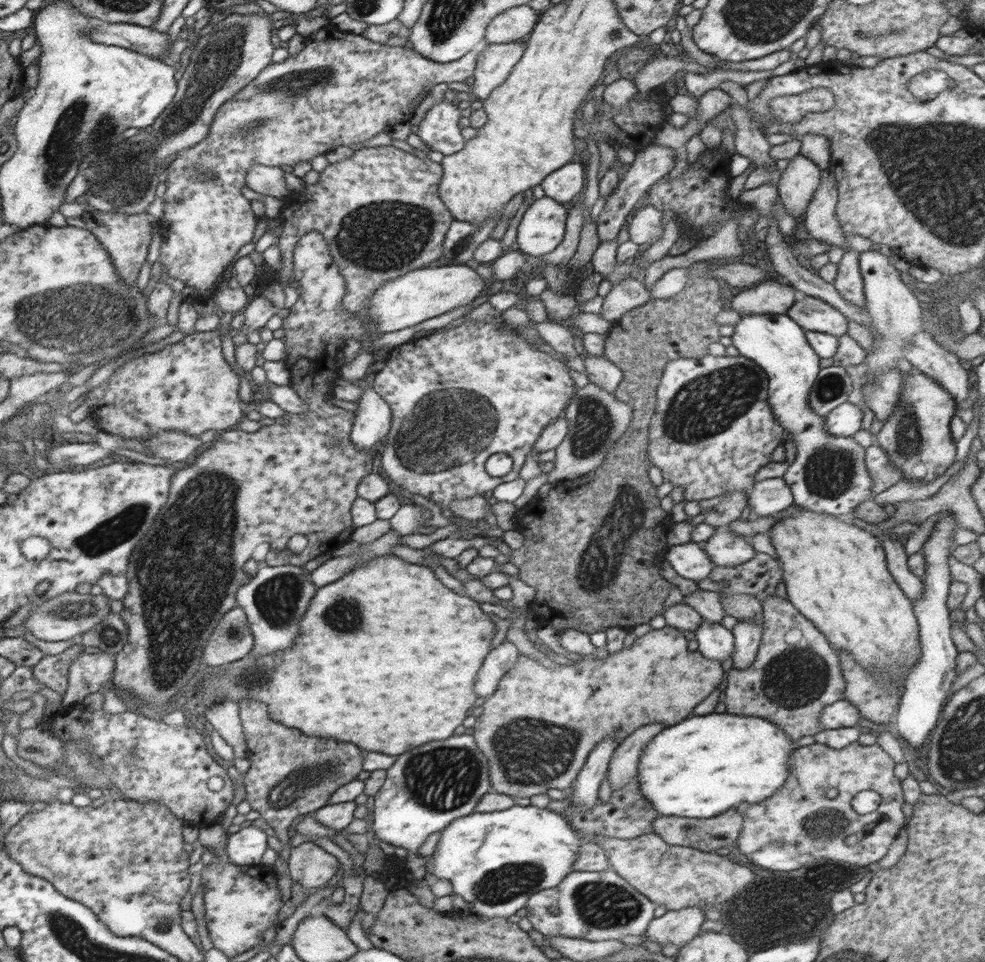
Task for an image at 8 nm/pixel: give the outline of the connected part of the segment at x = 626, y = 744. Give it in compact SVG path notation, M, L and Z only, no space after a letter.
M648 724L628 735L614 751L608 763L608 782L612 791L623 789L636 776L642 748L662 730L662 724Z

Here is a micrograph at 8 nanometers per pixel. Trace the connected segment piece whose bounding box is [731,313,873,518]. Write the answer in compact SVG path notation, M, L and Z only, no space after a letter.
M756 314L741 315L740 321L734 325L732 344L738 352L756 362L768 377L768 403L776 421L784 427L786 435L791 434L797 452L794 462L782 476L793 494L794 504L818 513L832 514L849 518L852 510L860 503L872 497L872 478L866 468L866 448L858 444L850 436L834 436L826 430L826 418L810 408L809 393L818 373L820 357L808 343L805 330L798 326L787 314Z

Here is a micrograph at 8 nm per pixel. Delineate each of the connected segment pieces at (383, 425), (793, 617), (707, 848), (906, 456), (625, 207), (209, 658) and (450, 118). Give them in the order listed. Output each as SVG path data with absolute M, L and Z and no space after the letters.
M369 371L362 383L362 395L358 399L358 411L350 432L350 442L356 449L371 452L376 442L383 440L392 428L392 409L384 398L375 392L375 372Z
M778 596L762 601L763 606L763 633L758 655L754 663L744 670L732 667L723 694L726 695L726 713L742 714L742 716L760 716L768 722L774 722L780 730L796 741L802 736L814 736L822 731L819 724L820 714L824 708L844 698L846 680L840 667L839 657L824 636L824 633L809 622L789 602Z
M730 808L730 810L722 812L720 816L713 816L712 818L676 818L676 816L659 815L654 820L654 833L668 844L694 847L707 853L712 853L718 848L732 846L732 844L734 844L735 850L736 840L740 836L742 828L742 815L740 812L736 812L734 808Z
M914 366L908 373L902 373L902 383L905 384L905 388L900 402L892 410L892 414L884 420L884 425L876 437L879 445L888 452L890 462L902 472L902 479L920 480L922 484L932 482L938 476L942 476L956 458L956 441L950 430L950 422L957 408L956 402L946 390L939 386L936 380L932 380L930 376L926 376Z
M653 144L649 148L639 151L636 155L632 165L620 169L619 184L613 192L614 194L606 197L605 207L596 221L597 234L601 242L611 242L617 239L618 232L626 224L626 218L632 212L632 208L636 206L636 202L656 183L660 183L660 180L666 177L676 166L676 150L672 150L668 146Z
M236 607L224 614L222 621L215 627L214 633L208 637L202 654L202 663L208 665L208 669L222 668L230 662L235 662L247 656L254 647L255 638L252 635L251 625L242 608Z
M443 100L428 111L418 126L417 135L430 151L451 156L464 149L466 140L458 126L461 109L459 103Z

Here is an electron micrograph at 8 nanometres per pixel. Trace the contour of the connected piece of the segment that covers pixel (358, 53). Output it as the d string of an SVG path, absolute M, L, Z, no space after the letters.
M332 24L326 25L315 34L304 37L304 44L305 48L298 52L298 54L294 56L290 55L283 62L270 63L256 76L254 81L247 84L238 94L234 94L234 98L228 100L228 103L224 103L216 114L211 125L210 135L196 147L178 152L178 158L174 159L173 162L165 167L165 170L168 170L168 180L165 182L166 192L163 195L164 215L159 220L159 226L162 229L162 248L160 248L159 261L162 262L164 271L168 276L182 280L182 282L185 283L187 291L194 289L198 292L198 295L201 295L194 298L194 300L208 298L208 296L204 296L203 294L212 294L214 290L217 290L218 287L216 284L218 284L218 278L224 274L226 268L230 268L228 262L232 262L232 258L238 256L238 252L241 252L240 248L242 248L242 246L246 248L246 244L252 242L252 236L254 236L252 230L256 228L258 217L254 216L254 212L250 210L250 202L248 202L248 200L238 200L238 198L240 198L238 192L240 192L240 188L244 186L244 182L242 182L242 184L238 184L238 182L240 182L240 178L246 174L248 168L256 164L262 164L263 166L282 167L286 165L294 167L300 161L306 160L311 162L314 157L326 155L340 146L350 147L356 143L366 143L381 132L389 132L393 125L401 124L401 122L405 121L410 122L413 118L411 104L419 98L418 94L420 94L424 88L445 82L463 82L466 78L474 74L476 62L478 62L478 56L480 56L480 49L486 44L486 41L482 41L478 44L477 48L466 53L462 58L452 62L446 62L446 64L428 60L413 48L408 48L406 45L390 46L377 43L364 38L361 34L356 35L347 33L346 31L340 31Z

